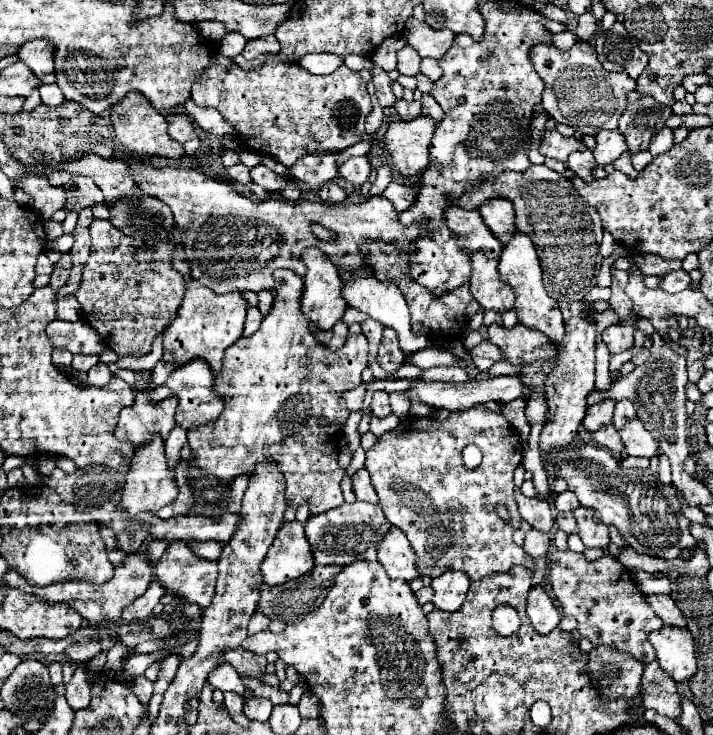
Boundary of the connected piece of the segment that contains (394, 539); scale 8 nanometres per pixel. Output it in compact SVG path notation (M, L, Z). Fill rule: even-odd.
M392 527L390 533L378 543L378 561L392 579L412 581L418 577L416 553L412 551L404 531Z

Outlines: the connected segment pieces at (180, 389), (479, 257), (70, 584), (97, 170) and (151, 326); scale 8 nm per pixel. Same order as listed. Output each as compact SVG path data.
M194 359L192 363L186 363L184 367L178 367L176 371L172 371L166 381L166 387L170 389L170 395L178 397L176 423L184 429L214 421L222 413L224 401L220 399L220 395L216 395L214 375L212 375L212 369L208 367L208 363L204 363L204 359Z
M482 251L472 255L472 279L470 291L482 309L512 309L514 293L498 277L498 261L486 259Z
M144 553L128 555L124 559L124 563L120 567L116 567L114 577L104 585L94 585L88 581L66 581L66 583L54 583L48 587L30 587L16 571L10 571L4 577L4 581L8 583L8 587L16 587L16 589L22 589L26 593L40 595L40 599L44 599L48 603L64 601L64 603L72 605L82 615L82 619L86 619L90 623L102 623L102 621L120 621L122 607L126 607L130 601L134 601L136 597L140 597L148 589L148 585L152 581L152 565L148 563Z
M82 155L76 161L68 161L62 165L62 169L74 173L74 175L88 175L94 179L94 183L102 189L106 203L112 207L116 205L124 195L138 197L142 191L140 185L134 183L134 177L130 173L130 167L122 159L106 161L98 155Z
M94 219L90 235L92 251L76 293L82 313L114 353L132 357L146 355L150 353L152 341L176 319L186 289L184 277L172 267L176 243L166 239L150 247L116 231L106 219Z

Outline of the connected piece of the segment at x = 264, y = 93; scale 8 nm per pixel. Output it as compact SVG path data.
M214 57L210 61L210 67L196 77L190 97L198 105L218 109L222 117L232 123L240 143L246 149L262 155L272 155L286 167L292 167L300 157L308 153L320 155L326 151L342 151L358 143L366 133L364 119L372 107L370 95L366 91L366 81L360 77L358 71L352 71L346 65L338 67L329 75L318 76L302 69L299 63L281 62L272 58L266 61L262 69L246 73L232 59Z

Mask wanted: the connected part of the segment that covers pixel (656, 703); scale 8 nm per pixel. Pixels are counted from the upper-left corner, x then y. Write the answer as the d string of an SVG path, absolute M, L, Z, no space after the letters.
M657 661L644 667L640 693L644 707L652 707L670 719L676 719L680 715L680 695L676 683L660 669Z

